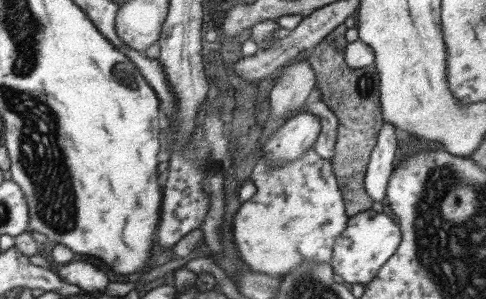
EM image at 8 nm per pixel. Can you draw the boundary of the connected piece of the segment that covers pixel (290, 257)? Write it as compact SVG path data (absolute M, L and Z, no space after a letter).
M309 147L301 158L283 165L271 165L261 157L254 166L251 180L256 186L256 193L243 202L235 214L233 223L233 242L239 258L246 262L252 271L283 278L291 274L301 262L330 262L331 248L336 236L339 236L347 224L345 203L341 196L341 187L336 182L331 163Z

